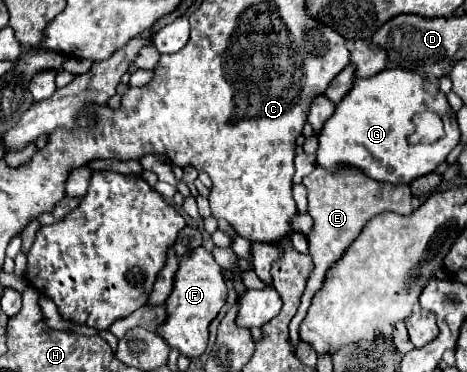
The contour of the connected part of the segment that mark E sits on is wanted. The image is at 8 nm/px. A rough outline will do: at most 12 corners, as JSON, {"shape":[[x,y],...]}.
{"shape":[[317,166],[303,178],[315,270],[289,322],[299,342],[323,276],[381,212],[411,214],[407,184]]}

